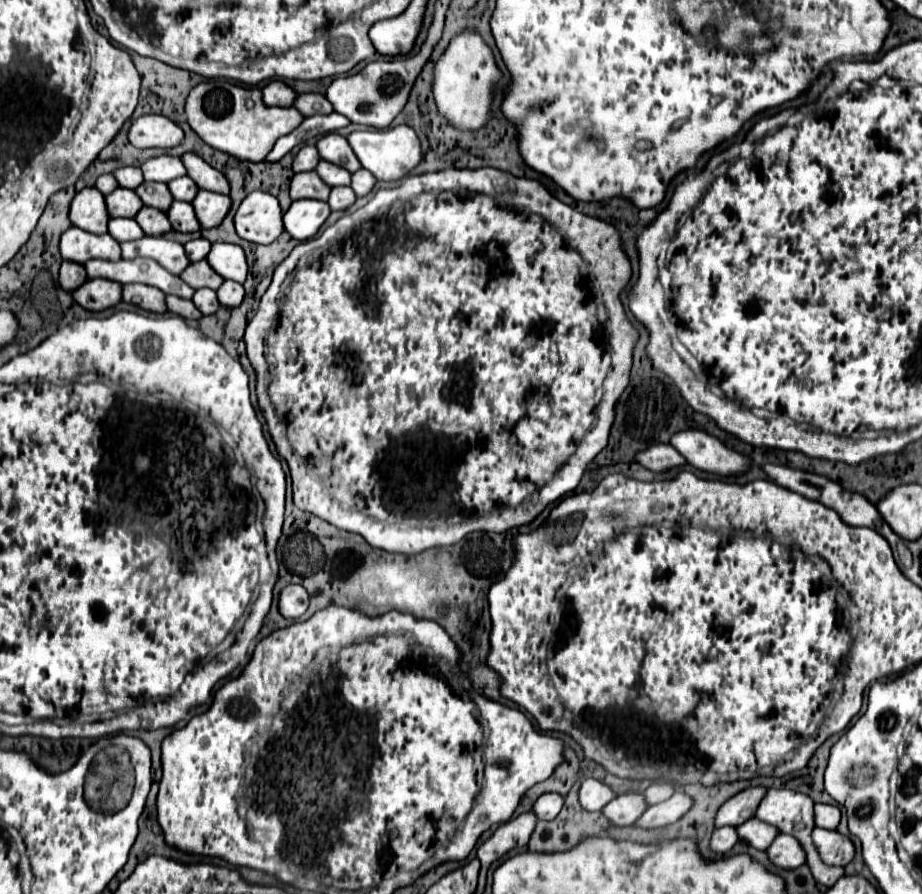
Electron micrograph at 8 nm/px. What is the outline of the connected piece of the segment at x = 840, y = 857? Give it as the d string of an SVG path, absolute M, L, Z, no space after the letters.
M816 828L812 832L814 844L818 848L820 858L826 864L832 866L846 866L852 858L854 858L854 844L848 836L842 836L840 832L834 830L824 830L824 828Z

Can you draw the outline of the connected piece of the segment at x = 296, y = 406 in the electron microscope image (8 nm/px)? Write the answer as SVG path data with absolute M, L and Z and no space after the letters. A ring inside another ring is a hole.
M450 168L450 170L422 174L422 176L408 176L402 180L398 188L378 190L376 196L364 208L348 216L342 216L334 226L326 228L318 238L298 244L290 252L290 256L276 268L272 284L262 296L260 308L246 328L244 342L246 342L248 360L256 370L258 406L266 418L267 425L270 426L270 434L278 454L288 462L288 468L292 474L294 504L300 510L310 512L330 522L336 528L364 536L366 542L374 548L382 548L386 552L396 552L396 554L420 554L434 546L456 544L470 532L478 532L478 530L506 532L510 528L530 524L546 508L546 504L552 504L560 496L572 492L578 486L586 466L596 458L600 450L606 448L608 434L614 422L614 406L630 382L632 350L640 336L638 330L630 324L628 316L624 316L626 312L620 300L622 290L630 282L632 264L622 248L622 238L612 224L560 204L536 180L516 178L516 194L520 194L522 210L512 208L508 204L512 202L512 174L496 168L478 168L478 170ZM456 190L458 192L470 190L480 194L472 194L468 202L462 202L462 198L456 196ZM386 226L388 230L396 230L394 250L382 250L380 240L382 240L382 228L386 230ZM380 254L382 254L384 272L382 272L382 278L378 280L378 276L370 278L370 258L374 260L374 272L376 272L378 270L376 262L380 264ZM588 268L596 276L594 286L596 286L596 296L600 300L588 288L588 280L586 280ZM346 338L350 338L348 348L344 346ZM332 342L340 342L340 349L333 349ZM272 370L278 370L278 378L272 377ZM508 452L516 452L518 456L522 454L522 460L516 460L516 458L512 460ZM388 522L402 524L402 526L412 526L414 522L432 522L432 526L392 528L392 524Z

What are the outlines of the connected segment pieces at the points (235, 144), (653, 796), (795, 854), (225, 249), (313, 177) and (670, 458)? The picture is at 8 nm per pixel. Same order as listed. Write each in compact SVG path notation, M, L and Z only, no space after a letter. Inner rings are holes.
M208 80L208 82L202 82L200 86L194 86L188 100L186 100L186 116L188 116L188 124L190 128L212 148L220 150L220 152L226 152L234 158L240 158L240 160L250 160L250 162L262 162L268 152L272 150L272 146L276 144L276 140L284 134L290 134L296 126L300 126L300 122L304 120L304 116L294 108L294 106L304 114L304 116L314 116L314 114L330 114L334 112L332 104L328 102L326 96L322 94L296 94L290 86L286 86L284 82L276 80L276 82L270 82L264 86L264 90L260 88L242 88L242 86L236 86L232 82L226 82L226 80ZM246 100L252 100L254 106L248 106Z
M664 782L664 784L652 784L652 786L648 786L648 788L644 790L644 796L646 796L648 804L658 804L658 802L668 800L674 792L676 792L674 784Z
M780 834L766 852L768 852L768 858L782 868L798 868L806 862L804 848L790 834Z
M216 242L216 244L212 244L212 250L210 250L206 260L222 278L236 280L240 284L246 280L248 266L246 266L244 250L240 246Z
M312 170L312 172L302 172L292 178L290 184L290 198L292 200L302 200L302 198L314 198L314 200L328 200L330 196L330 186Z
M670 444L650 446L644 452L640 452L636 456L636 460L644 468L648 468L652 472L666 472L670 468L676 468L676 466L684 466L686 464L686 458L680 452L676 452L676 448L670 446Z

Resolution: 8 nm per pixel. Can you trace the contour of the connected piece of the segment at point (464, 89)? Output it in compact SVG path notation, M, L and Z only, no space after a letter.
M474 32L458 34L434 68L434 100L438 112L456 128L476 132L490 120L492 86L500 80L500 70L494 64L492 50Z

